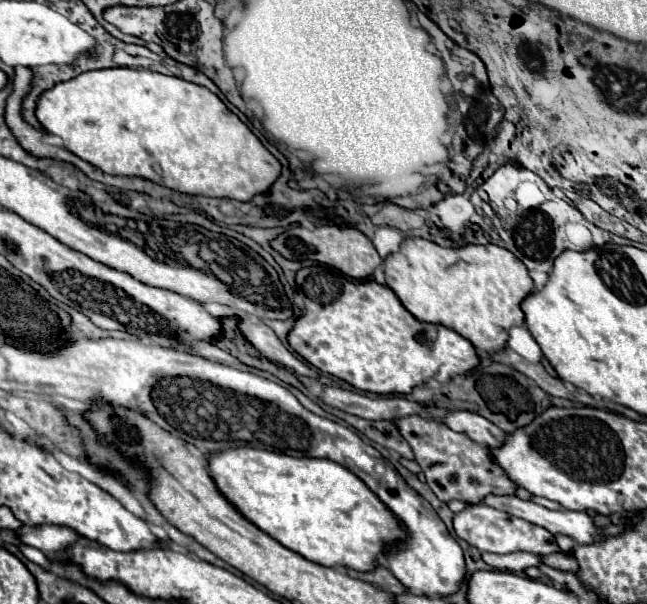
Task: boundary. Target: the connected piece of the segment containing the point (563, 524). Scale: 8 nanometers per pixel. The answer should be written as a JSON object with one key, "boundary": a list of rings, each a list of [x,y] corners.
{"boundary":[[[485,495],[483,503],[493,509],[515,515],[519,519],[525,519],[529,523],[535,523],[539,527],[545,527],[553,535],[557,533],[569,535],[579,545],[595,543],[597,539],[601,539],[599,535],[601,529],[595,527],[593,519],[583,511],[567,511],[567,509],[551,511],[531,501],[523,501],[517,495]]]}

